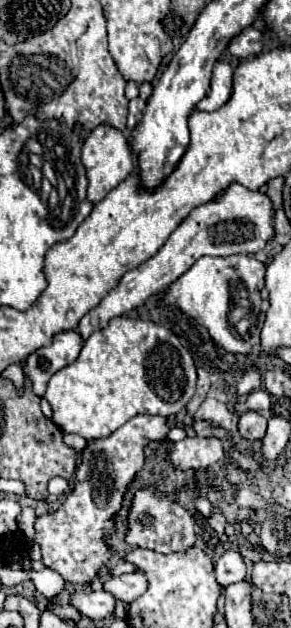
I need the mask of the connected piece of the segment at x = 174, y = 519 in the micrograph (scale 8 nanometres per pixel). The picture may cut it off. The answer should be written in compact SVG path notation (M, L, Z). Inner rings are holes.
M140 489L134 495L134 505L128 515L128 535L126 541L136 547L144 547L156 553L174 553L174 551L186 551L196 541L196 523L186 513L186 509L178 503L170 503L166 497L150 489Z

